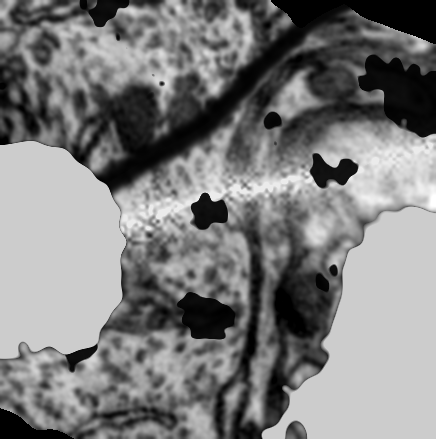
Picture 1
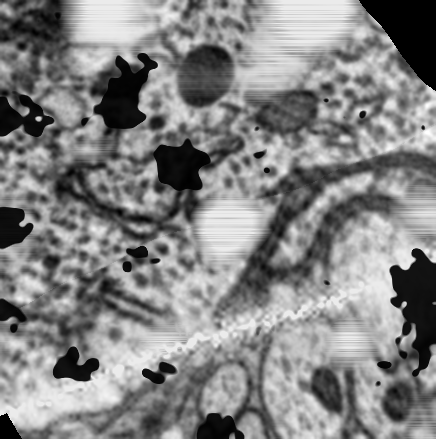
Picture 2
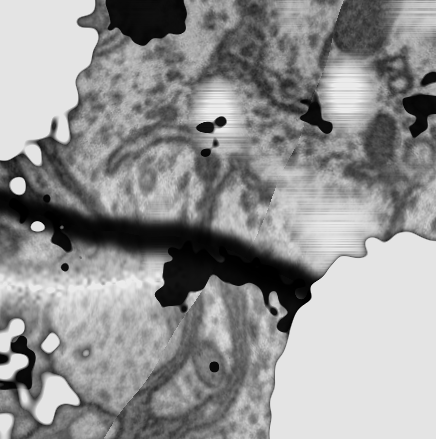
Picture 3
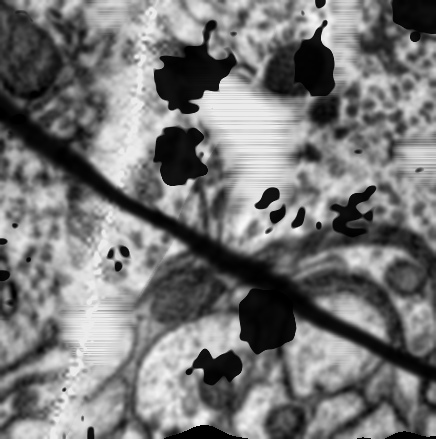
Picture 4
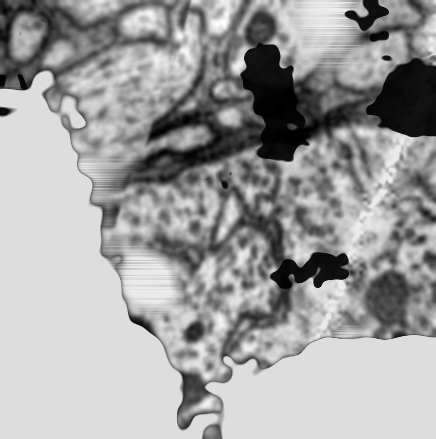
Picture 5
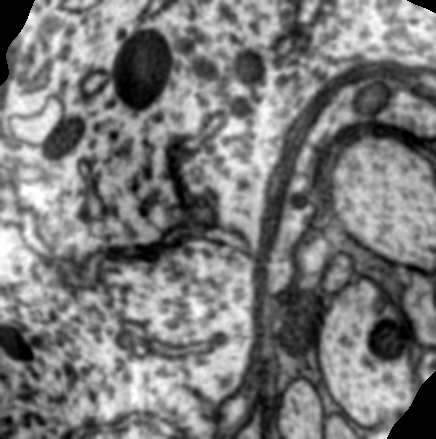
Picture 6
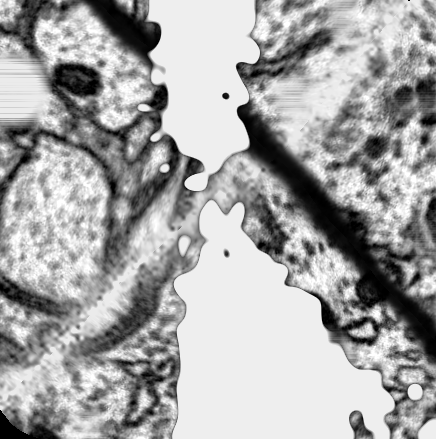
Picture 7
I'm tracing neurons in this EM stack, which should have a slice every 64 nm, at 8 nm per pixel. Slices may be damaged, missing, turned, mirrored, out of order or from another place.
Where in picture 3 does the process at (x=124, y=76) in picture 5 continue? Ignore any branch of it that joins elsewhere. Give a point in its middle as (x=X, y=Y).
(x=120, y=344)

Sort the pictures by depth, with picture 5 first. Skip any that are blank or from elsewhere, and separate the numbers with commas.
5, 2, 7, 6, 4, 1, 3

